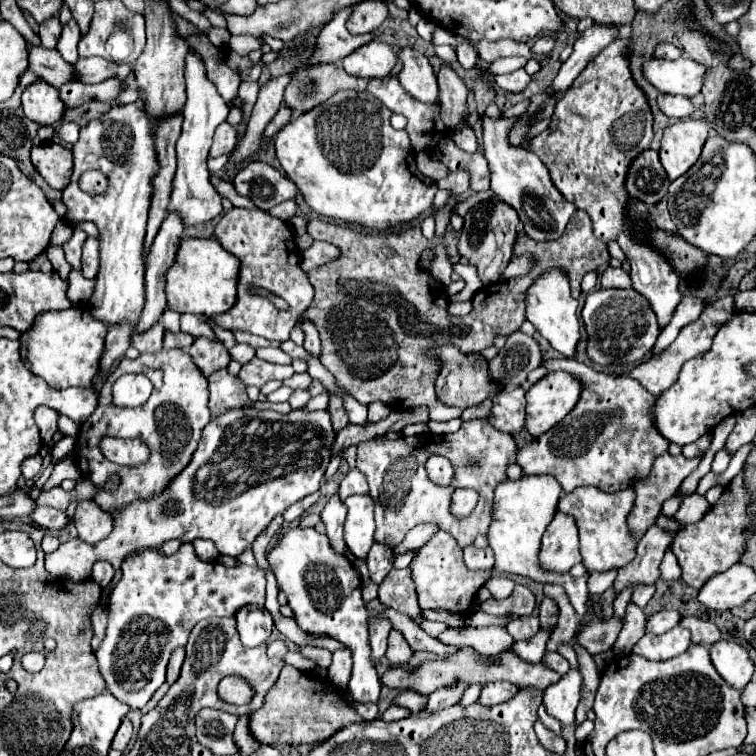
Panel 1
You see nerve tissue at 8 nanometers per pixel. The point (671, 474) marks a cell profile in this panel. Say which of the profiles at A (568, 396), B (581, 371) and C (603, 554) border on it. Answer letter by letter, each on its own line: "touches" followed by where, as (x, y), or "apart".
A: apart
B: touches (650, 468)
C: touches (630, 514)

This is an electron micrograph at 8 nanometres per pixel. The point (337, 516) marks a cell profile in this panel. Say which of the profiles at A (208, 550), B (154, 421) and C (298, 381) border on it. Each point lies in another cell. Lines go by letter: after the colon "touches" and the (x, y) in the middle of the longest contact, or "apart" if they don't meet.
A: apart
B: apart
C: apart

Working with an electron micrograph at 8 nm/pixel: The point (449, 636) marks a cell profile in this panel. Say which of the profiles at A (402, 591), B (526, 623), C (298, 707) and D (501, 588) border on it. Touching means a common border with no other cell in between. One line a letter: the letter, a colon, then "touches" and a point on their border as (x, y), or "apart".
A: apart
B: touches (510, 634)
C: apart
D: apart

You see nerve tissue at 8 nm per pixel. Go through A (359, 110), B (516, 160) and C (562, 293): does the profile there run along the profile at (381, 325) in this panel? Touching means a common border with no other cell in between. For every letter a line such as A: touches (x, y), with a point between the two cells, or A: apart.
A: touches (332, 220)
B: touches (552, 240)
C: touches (538, 278)

